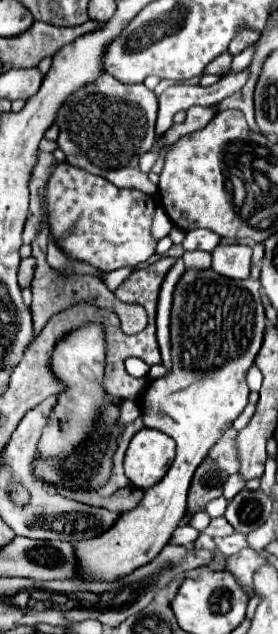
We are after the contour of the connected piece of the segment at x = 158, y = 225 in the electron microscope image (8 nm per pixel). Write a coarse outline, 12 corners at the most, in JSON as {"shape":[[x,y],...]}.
{"shape":[[164,207],[156,209],[152,235],[162,239],[170,233],[172,221]]}

